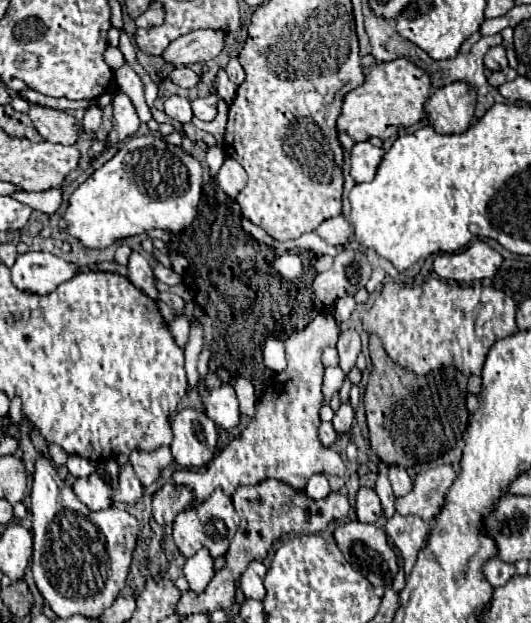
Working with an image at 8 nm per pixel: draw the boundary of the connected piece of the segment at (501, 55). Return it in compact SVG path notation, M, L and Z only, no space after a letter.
M493 46L489 48L489 52L485 54L485 68L491 72L503 70L507 66L507 58L505 58L505 48L503 46Z

